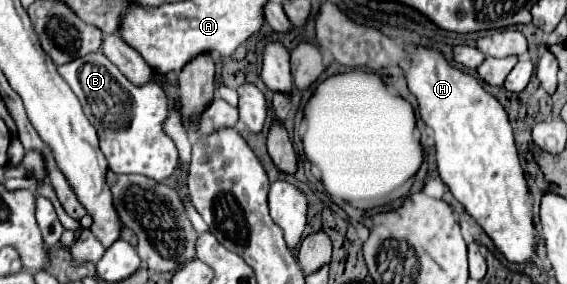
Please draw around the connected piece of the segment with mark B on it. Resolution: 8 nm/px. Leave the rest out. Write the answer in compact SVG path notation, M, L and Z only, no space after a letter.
M101 52L59 66L59 74L71 86L83 104L85 116L95 126L109 170L117 174L141 174L155 182L163 182L173 174L179 156L173 140L161 128L169 110L163 88L155 82L143 86L133 84Z

